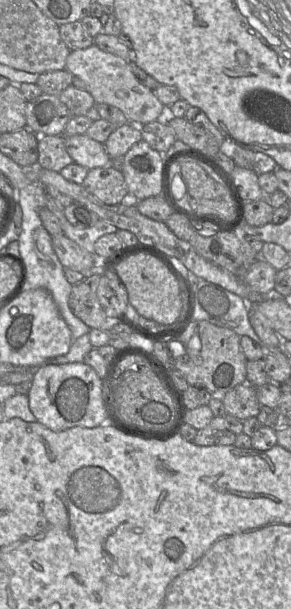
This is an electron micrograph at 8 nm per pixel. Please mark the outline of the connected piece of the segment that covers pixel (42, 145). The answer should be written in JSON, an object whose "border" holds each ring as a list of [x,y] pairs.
{"border":[[[39,135],[37,167],[60,172],[73,163],[66,148],[63,135]]]}

